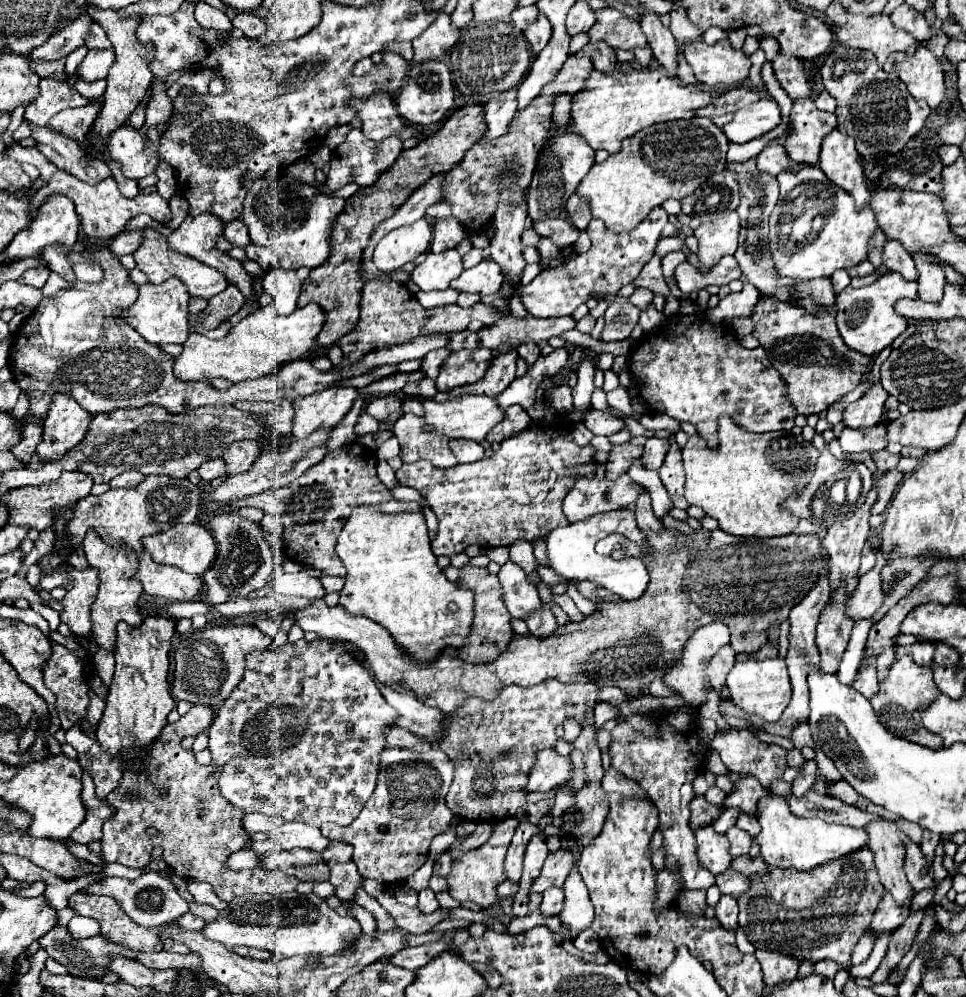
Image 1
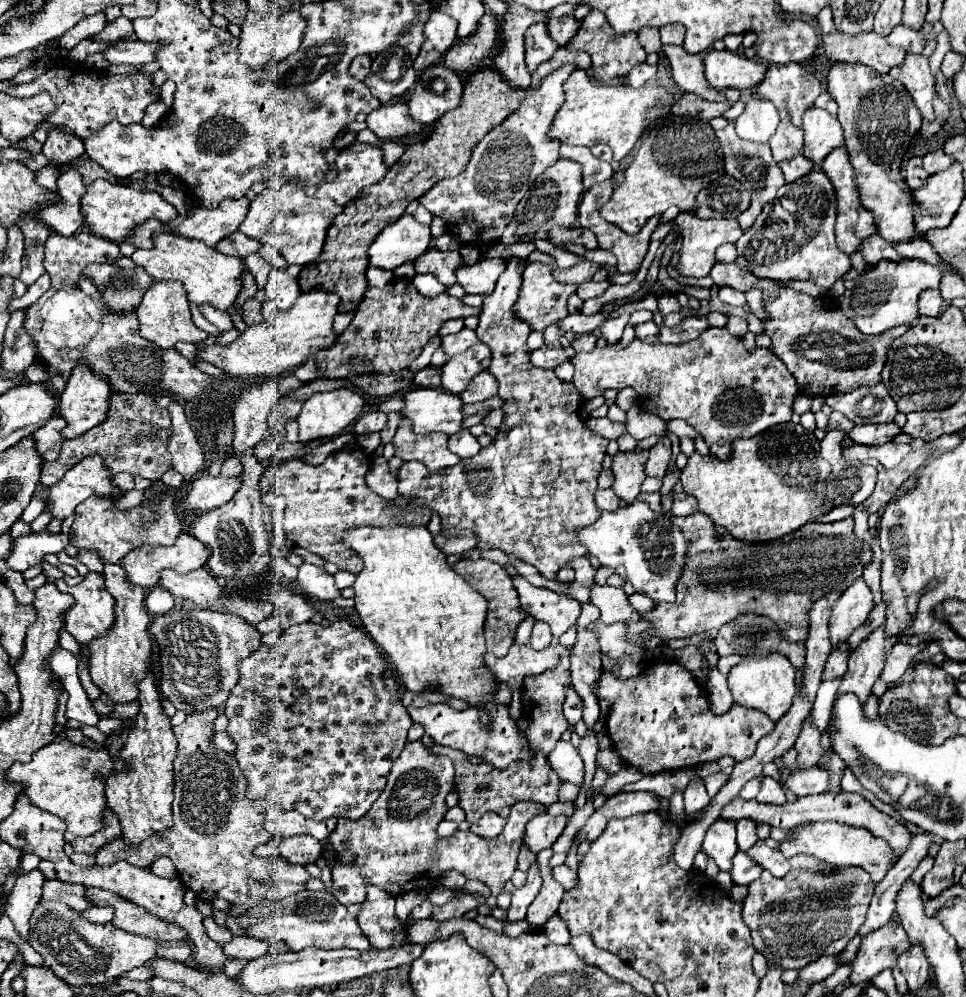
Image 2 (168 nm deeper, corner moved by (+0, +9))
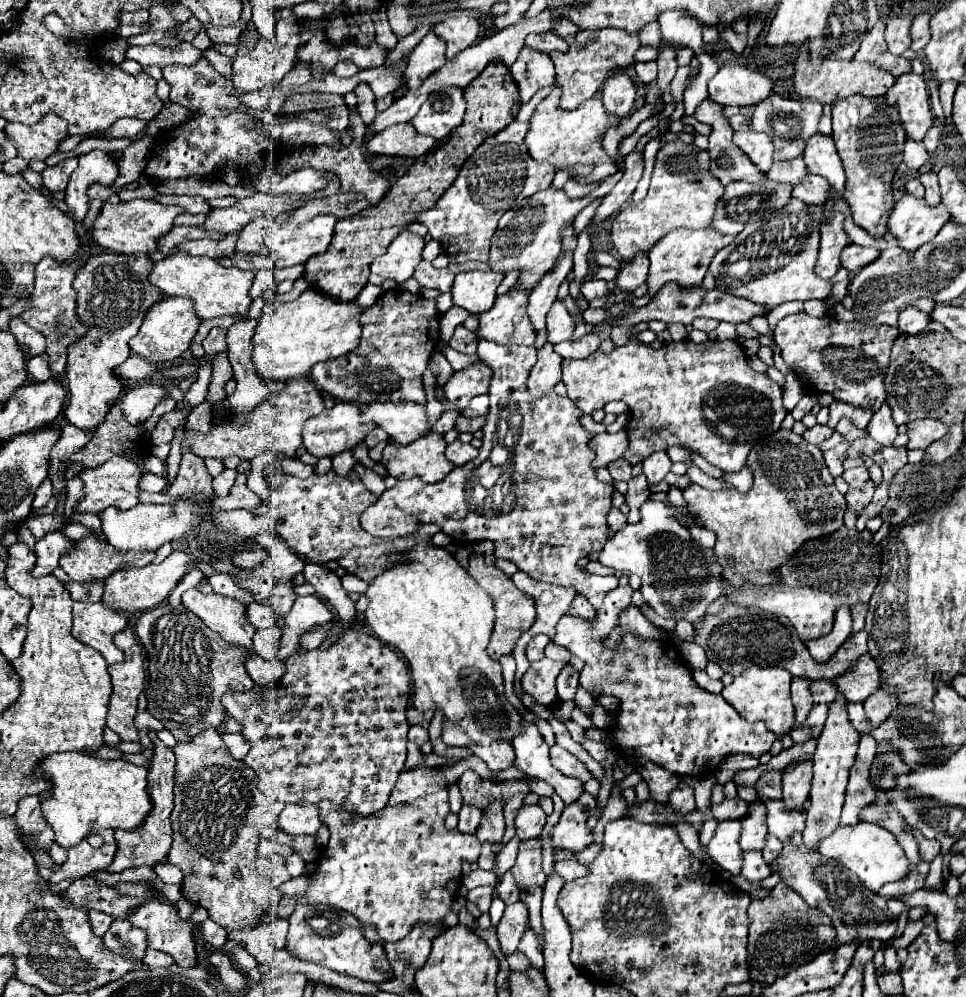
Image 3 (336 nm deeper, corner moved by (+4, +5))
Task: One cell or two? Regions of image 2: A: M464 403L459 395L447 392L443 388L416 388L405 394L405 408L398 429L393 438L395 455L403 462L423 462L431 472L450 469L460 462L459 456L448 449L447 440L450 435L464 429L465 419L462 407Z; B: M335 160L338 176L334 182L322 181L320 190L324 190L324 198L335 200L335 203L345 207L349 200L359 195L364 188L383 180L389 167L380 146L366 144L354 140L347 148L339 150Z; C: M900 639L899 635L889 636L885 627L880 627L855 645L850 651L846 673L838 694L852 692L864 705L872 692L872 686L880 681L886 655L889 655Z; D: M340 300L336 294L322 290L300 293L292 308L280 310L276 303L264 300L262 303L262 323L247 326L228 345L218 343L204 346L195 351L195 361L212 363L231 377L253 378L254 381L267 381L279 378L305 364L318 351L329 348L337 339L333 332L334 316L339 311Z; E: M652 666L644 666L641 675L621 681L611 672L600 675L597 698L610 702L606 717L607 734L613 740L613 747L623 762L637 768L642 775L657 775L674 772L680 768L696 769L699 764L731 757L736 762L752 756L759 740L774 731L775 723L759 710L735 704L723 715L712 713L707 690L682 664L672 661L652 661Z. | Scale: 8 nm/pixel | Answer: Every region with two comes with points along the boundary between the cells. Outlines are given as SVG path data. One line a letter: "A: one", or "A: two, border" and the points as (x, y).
A: two, border (403, 417), (406, 416), (409, 419), (412, 428), (418, 434), (440, 431), (448, 437)
B: one
C: one
D: one
E: one

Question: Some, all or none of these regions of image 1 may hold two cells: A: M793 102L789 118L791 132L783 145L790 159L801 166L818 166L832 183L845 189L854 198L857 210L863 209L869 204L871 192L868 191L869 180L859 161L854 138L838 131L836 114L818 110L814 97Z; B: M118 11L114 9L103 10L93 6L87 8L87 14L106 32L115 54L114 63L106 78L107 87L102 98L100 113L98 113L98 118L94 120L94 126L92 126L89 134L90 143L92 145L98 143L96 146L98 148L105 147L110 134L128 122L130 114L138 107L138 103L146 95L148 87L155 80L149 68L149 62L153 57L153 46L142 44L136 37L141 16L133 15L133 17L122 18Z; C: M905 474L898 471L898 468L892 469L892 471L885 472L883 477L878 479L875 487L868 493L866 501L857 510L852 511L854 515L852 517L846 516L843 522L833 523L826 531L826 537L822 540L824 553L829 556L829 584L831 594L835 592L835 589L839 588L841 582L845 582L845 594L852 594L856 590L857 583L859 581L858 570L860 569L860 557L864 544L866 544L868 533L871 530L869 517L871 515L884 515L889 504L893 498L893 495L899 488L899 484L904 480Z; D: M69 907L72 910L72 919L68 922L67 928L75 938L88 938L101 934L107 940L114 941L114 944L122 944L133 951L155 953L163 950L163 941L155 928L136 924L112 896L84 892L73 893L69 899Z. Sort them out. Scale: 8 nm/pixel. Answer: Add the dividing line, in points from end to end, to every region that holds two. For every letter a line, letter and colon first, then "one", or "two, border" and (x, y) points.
A: two, border (837, 128), (834, 128), (821, 142), (817, 165)
B: one
C: two, border (875, 485), (876, 499), (870, 508), (871, 514)
D: two, border (72, 913), (90, 916), (100, 925), (101, 933)

